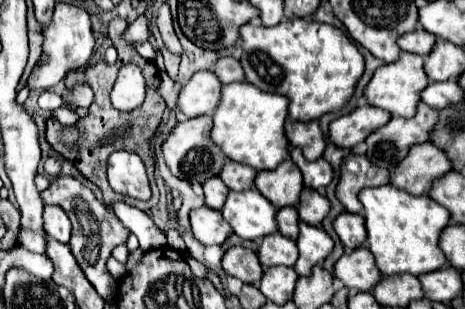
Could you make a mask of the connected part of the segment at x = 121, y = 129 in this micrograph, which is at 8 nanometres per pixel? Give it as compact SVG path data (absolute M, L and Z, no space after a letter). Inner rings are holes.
M114 18L114 20L110 22L110 40L114 42L114 46L116 46L116 50L118 50L118 60L116 60L114 66L94 64L94 66L86 66L84 70L72 70L72 72L68 72L66 78L64 78L64 82L66 82L68 86L72 86L72 84L78 82L78 80L84 80L84 82L88 82L88 84L92 86L92 90L94 90L94 102L92 102L92 106L88 108L88 116L78 122L80 128L82 128L82 138L80 138L80 142L78 142L78 148L76 148L74 152L70 152L70 150L66 150L66 148L58 142L58 132L62 130L62 126L60 126L60 122L54 120L54 118L50 118L50 120L46 122L46 140L50 142L50 146L52 146L58 154L62 154L62 156L72 156L72 158L70 158L72 164L74 164L92 184L96 184L96 186L102 190L106 204L108 204L108 180L104 180L104 174L106 174L106 160L108 160L108 154L112 154L114 150L130 150L130 152L136 152L136 154L142 158L144 166L146 166L146 172L148 172L148 178L150 178L150 186L152 186L152 198L150 198L148 202L142 202L142 206L140 206L142 210L148 212L148 210L158 202L158 190L156 190L156 184L154 184L154 158L152 158L152 152L150 152L150 138L154 136L154 132L156 132L156 128L158 128L158 124L160 124L160 118L162 118L162 112L164 112L166 104L164 104L164 100L160 98L160 94L156 92L156 86L158 86L158 82L160 82L156 64L150 62L150 60L144 60L144 58L134 50L132 44L128 44L128 42L122 40L122 32L126 30L126 26L128 26L126 20L122 20L122 18ZM130 62L134 62L136 66L142 68L142 74L144 74L144 78L146 78L146 100L144 100L142 106L134 108L132 112L120 112L120 110L116 110L116 108L112 106L112 102L110 102L110 92L112 92L112 86L114 86L114 82L116 82L118 70L120 70L124 64L130 64ZM96 162L102 164L102 168L100 168L98 174L92 172L92 168L94 168Z

